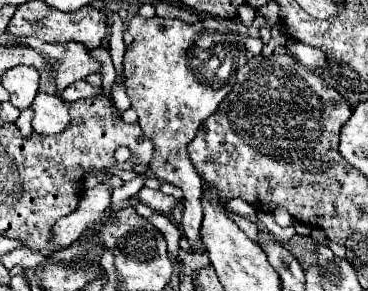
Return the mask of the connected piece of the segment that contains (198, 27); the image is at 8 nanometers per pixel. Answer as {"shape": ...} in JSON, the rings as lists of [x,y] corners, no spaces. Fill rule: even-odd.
{"shape":[[[134,16],[128,22],[128,30],[134,40],[124,54],[124,82],[132,100],[132,108],[138,112],[140,128],[154,142],[150,170],[158,180],[182,188],[182,230],[192,250],[202,254],[206,250],[200,238],[202,180],[188,158],[186,146],[194,138],[200,124],[230,92],[238,68],[246,64],[244,38],[238,32],[234,20],[218,18],[204,18],[202,26],[200,22],[188,24],[180,18],[154,16],[144,20]]]}

